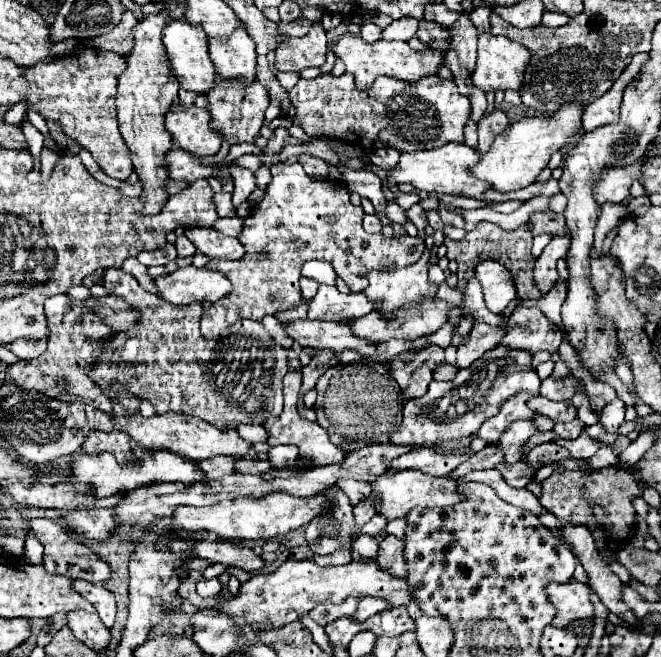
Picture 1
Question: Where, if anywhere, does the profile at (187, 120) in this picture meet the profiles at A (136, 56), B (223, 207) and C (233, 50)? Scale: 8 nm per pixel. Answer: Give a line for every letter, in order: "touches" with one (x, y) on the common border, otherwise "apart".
A: touches (166, 128)
B: apart
C: apart

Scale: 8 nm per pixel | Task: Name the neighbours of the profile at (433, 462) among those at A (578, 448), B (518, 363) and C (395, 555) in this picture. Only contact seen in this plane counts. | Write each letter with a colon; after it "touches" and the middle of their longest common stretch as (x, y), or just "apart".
A: apart
B: touches (424, 446)
C: apart

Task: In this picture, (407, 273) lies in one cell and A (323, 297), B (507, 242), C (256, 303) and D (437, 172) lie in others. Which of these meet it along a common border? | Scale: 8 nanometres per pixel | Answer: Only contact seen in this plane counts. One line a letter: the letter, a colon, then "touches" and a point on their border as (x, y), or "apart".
A: touches (369, 300)
B: apart
C: touches (390, 270)
D: apart

